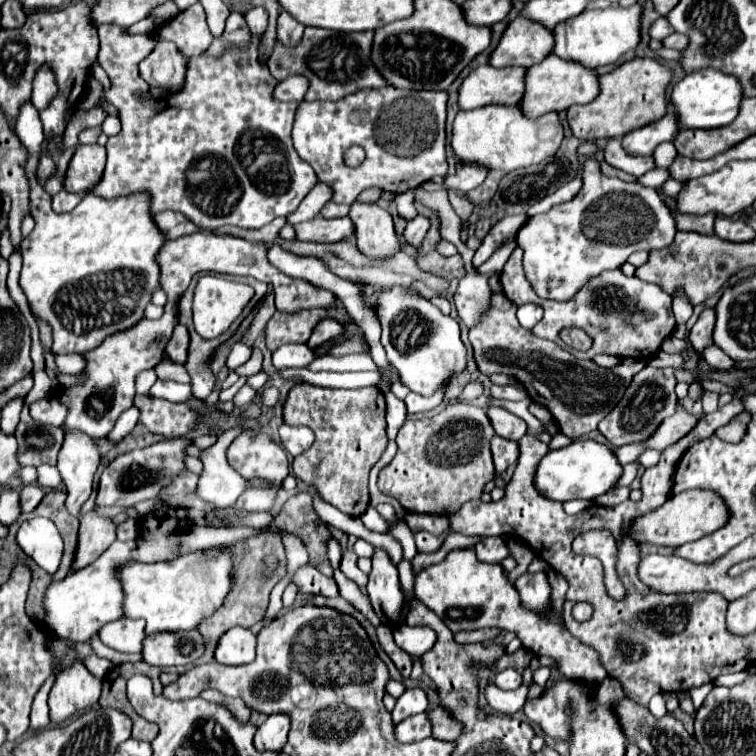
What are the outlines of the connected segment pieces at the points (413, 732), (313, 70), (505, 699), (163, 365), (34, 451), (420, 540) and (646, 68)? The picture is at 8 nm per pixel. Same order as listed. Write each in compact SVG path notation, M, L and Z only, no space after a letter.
M423 712L423 714L415 714L415 716L405 718L403 722L395 724L393 734L399 742L419 742L419 740L431 736L427 714Z
M305 28L305 34L297 48L283 50L281 44L275 46L271 60L267 62L269 72L277 80L285 80L291 74L301 74L309 80L309 90L305 100L339 100L339 96L347 96L361 88L379 88L385 86L385 80L373 72L373 64L369 64L369 48L371 48L373 32L325 32L323 28Z
M528 666L523 673L523 681L517 690L501 690L495 684L490 683L485 688L485 696L487 702L493 710L497 710L499 714L515 714L523 708L523 704L527 702L527 694L529 694L529 686L533 682L533 675Z
M163 356L153 370L163 380L173 380L173 382L183 382L183 384L189 384L191 382L189 380L189 374L185 372L185 368L179 366L179 364L175 364L175 362L171 362L167 356Z
M27 406L21 412L21 422L17 426L15 438L19 442L17 462L19 466L57 466L57 454L63 446L63 428L43 426L31 420Z
M417 532L417 534L415 534L417 550L419 550L419 552L433 552L433 550L437 550L437 548L443 544L443 540L445 540L447 534L449 534L449 532L441 534L441 536L433 536L433 534L427 534L427 532Z
M635 58L621 64L613 72L599 78L599 96L583 106L571 106L567 110L567 122L579 140L623 138L627 132L647 126L649 122L663 118L667 112L665 88L671 80L671 72L651 58Z

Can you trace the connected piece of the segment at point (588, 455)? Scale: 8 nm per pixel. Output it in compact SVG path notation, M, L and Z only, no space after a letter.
M575 440L567 448L549 450L535 472L535 488L541 492L541 496L557 502L567 500L595 500L597 496L609 492L617 478L621 476L621 464L617 462L613 450L609 446L603 446L593 440Z

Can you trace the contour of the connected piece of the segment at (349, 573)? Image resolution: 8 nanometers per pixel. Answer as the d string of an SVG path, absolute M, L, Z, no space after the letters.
M349 548L343 550L339 568L341 568L341 572L343 572L347 578L351 578L359 588L365 588L365 586L367 586L367 576L357 568L357 554L355 554L353 550L349 550Z

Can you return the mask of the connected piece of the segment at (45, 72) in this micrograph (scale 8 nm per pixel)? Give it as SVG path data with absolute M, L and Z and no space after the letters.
M41 68L33 80L31 101L37 110L45 108L49 100L57 94L57 84L53 84L53 72L49 68Z

